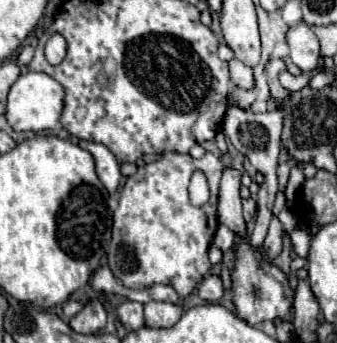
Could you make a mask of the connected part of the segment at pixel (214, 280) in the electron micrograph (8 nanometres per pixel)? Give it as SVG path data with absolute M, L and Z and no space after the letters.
M207 275L207 277L199 283L197 291L199 291L199 297L201 297L201 299L205 299L205 301L209 301L209 303L217 303L217 301L223 297L223 283L221 283L219 275Z

